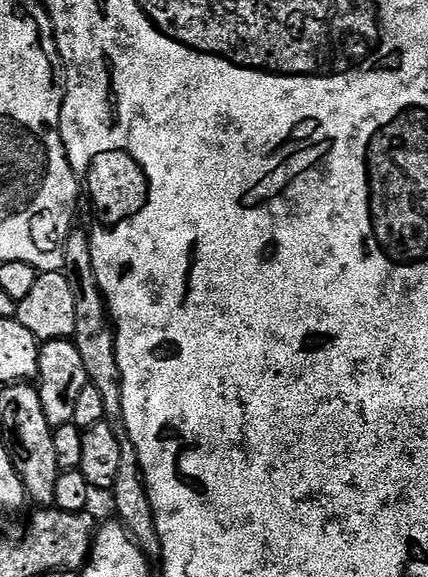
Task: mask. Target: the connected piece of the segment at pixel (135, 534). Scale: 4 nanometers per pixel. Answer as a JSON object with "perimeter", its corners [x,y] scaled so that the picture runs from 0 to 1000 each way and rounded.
{"perimeter":[[[171,399],[159,406],[150,421],[150,480],[164,489],[164,503],[173,508],[173,594],[182,614],[192,614],[192,634],[201,634],[206,664],[217,666],[238,683],[243,719],[250,733],[271,738],[266,752],[285,773],[285,815],[271,830],[271,841],[257,847],[257,860],[271,872],[271,887],[278,906],[299,917],[308,934],[325,943],[336,962],[364,967],[374,962],[374,934],[364,924],[360,891],[350,877],[346,846],[336,841],[336,821],[318,795],[318,780],[308,773],[304,752],[287,742],[290,719],[285,718],[285,669],[280,667],[280,636],[271,612],[271,579],[252,544],[252,527],[243,520],[238,503],[224,494],[220,454],[215,452],[215,419],[203,400]]]}

